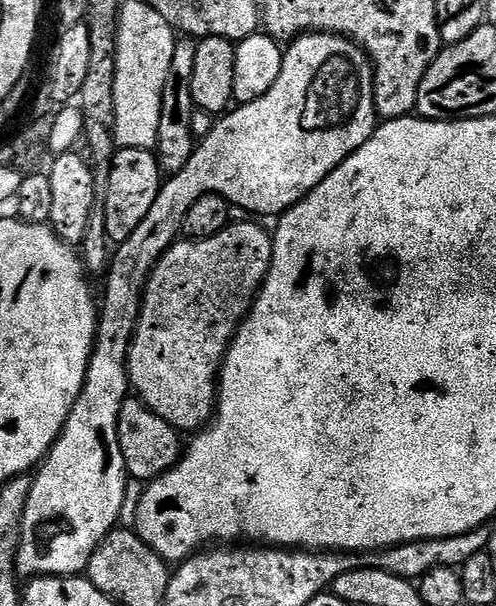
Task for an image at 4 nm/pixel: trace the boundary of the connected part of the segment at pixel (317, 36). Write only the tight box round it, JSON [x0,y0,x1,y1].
[18,31,375,576]

